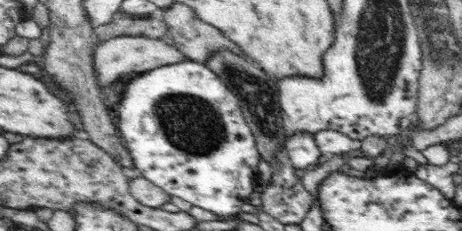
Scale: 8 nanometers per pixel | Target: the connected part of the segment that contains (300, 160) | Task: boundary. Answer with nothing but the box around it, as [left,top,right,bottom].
[285,132,322,171]

